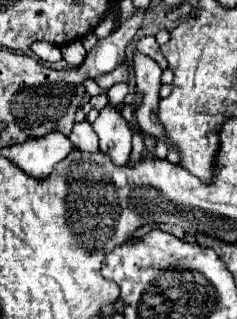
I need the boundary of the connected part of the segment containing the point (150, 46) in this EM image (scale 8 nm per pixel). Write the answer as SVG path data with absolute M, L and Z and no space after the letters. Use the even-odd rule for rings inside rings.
M144 36L144 38L140 38L138 44L136 44L136 50L142 52L142 54L146 54L146 56L150 56L150 58L154 58L154 60L162 66L162 70L168 66L168 64L164 62L164 56L160 54L160 46L158 46L158 42L156 42L154 36Z

